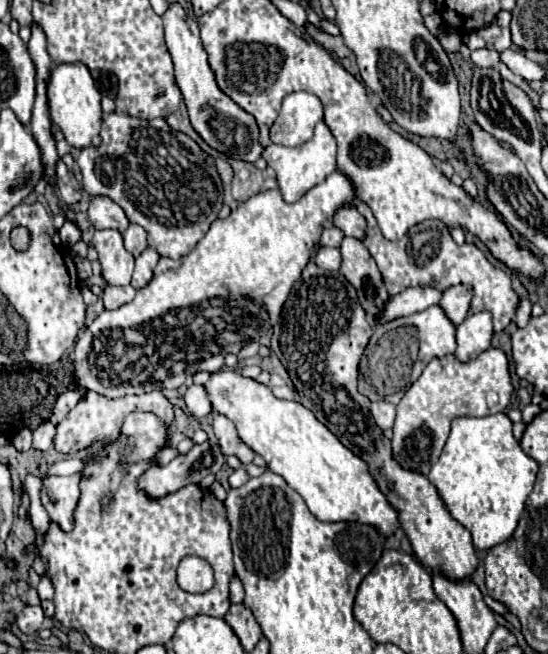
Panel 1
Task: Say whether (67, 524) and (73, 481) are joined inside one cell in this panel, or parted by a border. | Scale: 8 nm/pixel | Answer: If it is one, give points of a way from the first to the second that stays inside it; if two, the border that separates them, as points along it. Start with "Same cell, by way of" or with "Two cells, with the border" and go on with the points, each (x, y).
Same cell, by way of (67, 503)

